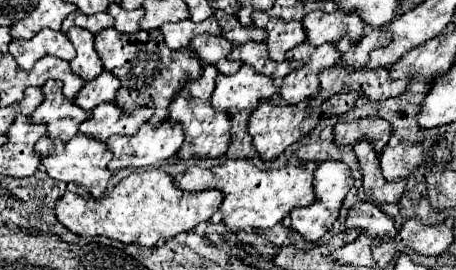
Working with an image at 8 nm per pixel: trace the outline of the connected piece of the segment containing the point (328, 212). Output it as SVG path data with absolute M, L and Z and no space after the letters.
M324 161L318 165L318 169L314 171L314 195L316 195L316 201L314 205L308 205L308 207L302 207L302 209L294 209L290 213L290 227L304 239L304 241L318 241L322 235L326 235L334 221L338 219L338 211L342 207L342 201L346 197L346 193L352 189L354 185L354 177L350 173L350 167L340 163L340 161Z

